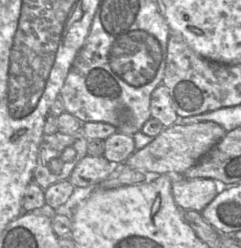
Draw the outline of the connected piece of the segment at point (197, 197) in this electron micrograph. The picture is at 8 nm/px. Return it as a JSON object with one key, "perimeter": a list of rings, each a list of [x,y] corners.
{"perimeter":[[[175,176],[172,182],[172,194],[181,210],[202,210],[217,196],[214,179]]]}

